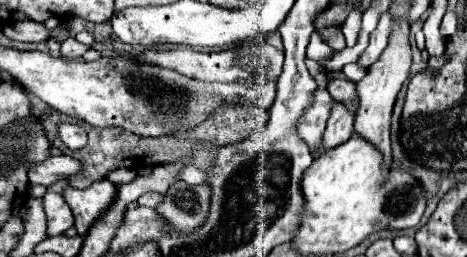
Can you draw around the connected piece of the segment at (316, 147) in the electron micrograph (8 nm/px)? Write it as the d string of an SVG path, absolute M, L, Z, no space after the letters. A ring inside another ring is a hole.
M316 88L312 92L312 104L298 118L296 134L308 144L312 154L322 150L322 134L326 130L326 120L330 116L330 104L332 96L326 92L326 88Z

